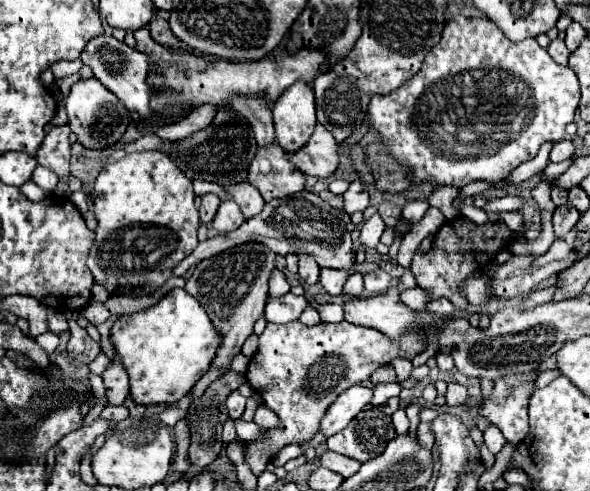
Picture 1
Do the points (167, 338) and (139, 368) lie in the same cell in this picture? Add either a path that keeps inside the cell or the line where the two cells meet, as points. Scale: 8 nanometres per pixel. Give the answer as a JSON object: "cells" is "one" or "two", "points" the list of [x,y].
{"cells":"one","points":[[152,363]]}

